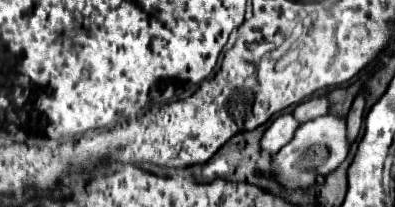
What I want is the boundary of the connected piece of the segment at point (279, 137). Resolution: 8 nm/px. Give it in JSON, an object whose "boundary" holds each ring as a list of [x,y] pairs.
{"boundary":[[[291,113],[279,115],[271,123],[271,127],[265,131],[265,135],[261,139],[261,149],[267,151],[267,153],[279,151],[283,145],[287,145],[293,139],[297,127],[299,127],[299,121]]]}

